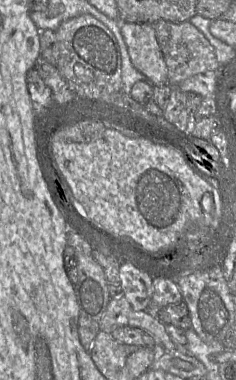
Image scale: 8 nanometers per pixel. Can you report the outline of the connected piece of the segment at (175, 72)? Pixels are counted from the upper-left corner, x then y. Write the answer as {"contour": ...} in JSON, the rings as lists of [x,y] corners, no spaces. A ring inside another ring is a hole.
{"contour":[[[165,20],[153,22],[152,27],[162,51],[167,67],[167,84],[171,87],[178,87],[178,84],[197,74],[210,70],[219,70],[219,63],[215,51],[207,38],[188,20],[180,23],[173,23]]]}

